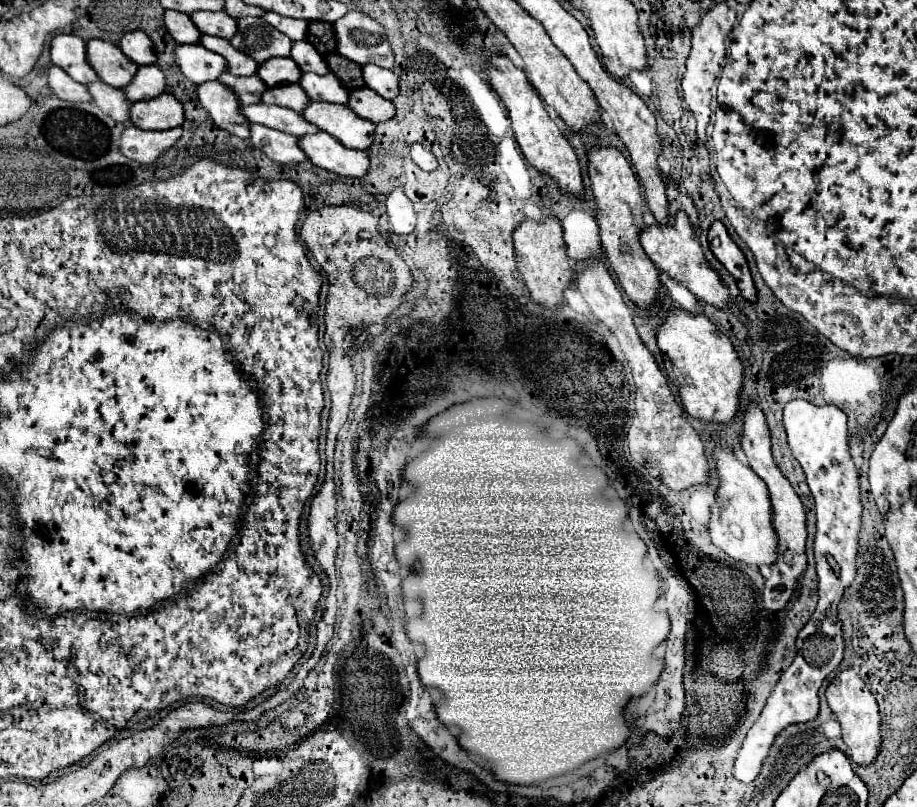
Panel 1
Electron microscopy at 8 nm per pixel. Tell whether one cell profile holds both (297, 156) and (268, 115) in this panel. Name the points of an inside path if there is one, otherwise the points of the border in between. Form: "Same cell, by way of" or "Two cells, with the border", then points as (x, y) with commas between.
Two cells, with the border (250, 123), (262, 124), (267, 128), (272, 128), (273, 130), (280, 130), (285, 134), (290, 134), (291, 136), (299, 137)

